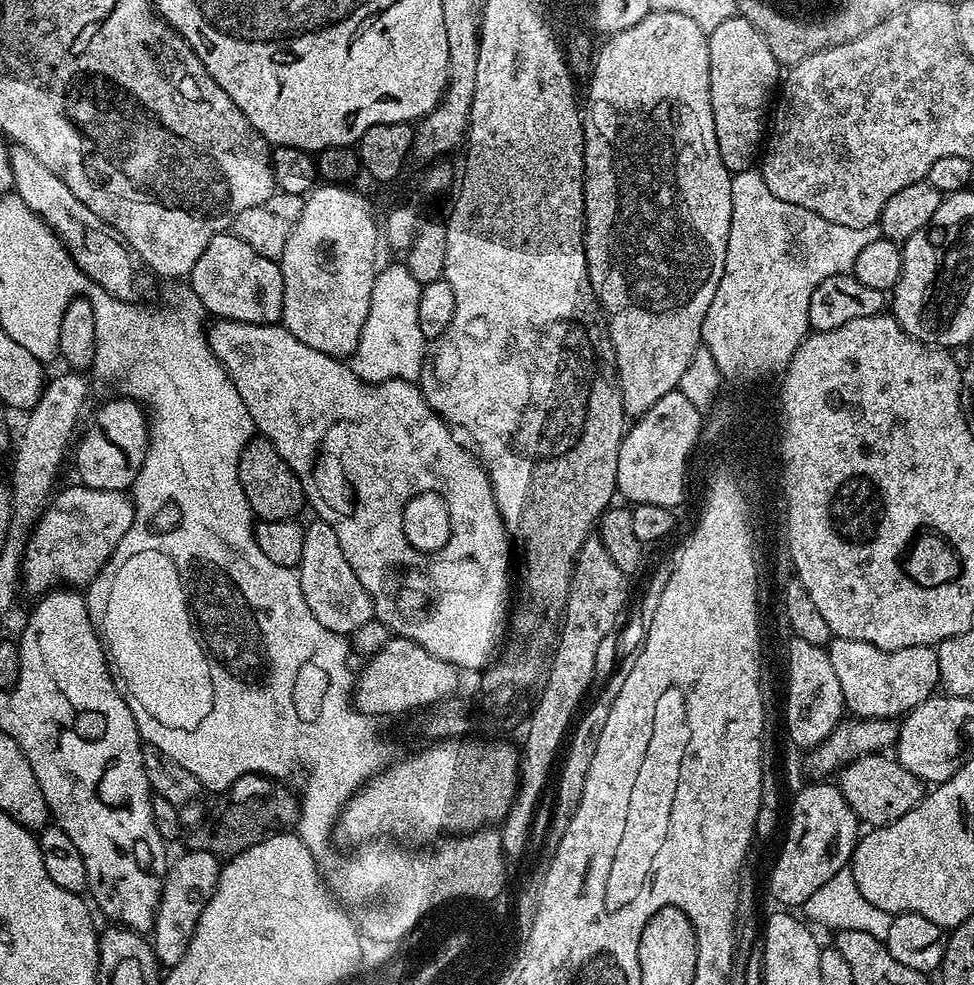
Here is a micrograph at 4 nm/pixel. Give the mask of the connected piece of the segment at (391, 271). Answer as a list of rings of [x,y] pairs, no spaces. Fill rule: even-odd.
[[[407,263],[388,264],[379,269],[370,294],[370,314],[362,326],[362,338],[353,350],[350,363],[354,374],[368,384],[387,380],[415,381],[424,369],[426,341],[422,326],[418,326],[418,302],[421,284],[410,274]]]

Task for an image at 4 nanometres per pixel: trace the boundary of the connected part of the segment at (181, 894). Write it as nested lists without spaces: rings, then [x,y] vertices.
[[[184,850],[184,853],[177,860],[175,857],[169,863],[168,873],[164,875],[164,889],[160,895],[160,904],[156,907],[156,921],[152,923],[150,933],[152,953],[156,955],[156,959],[160,961],[165,969],[173,968],[178,962],[182,962],[182,958],[186,958],[192,935],[202,918],[202,910],[206,910],[206,906],[220,881],[221,867],[221,861],[214,854],[193,852],[191,850]]]

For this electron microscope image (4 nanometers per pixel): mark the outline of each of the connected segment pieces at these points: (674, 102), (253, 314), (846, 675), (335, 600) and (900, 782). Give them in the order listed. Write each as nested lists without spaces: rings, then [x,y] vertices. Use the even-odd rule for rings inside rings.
[[[653,10],[642,22],[621,32],[613,32],[603,41],[604,54],[600,57],[596,80],[592,87],[591,111],[588,112],[587,136],[584,137],[584,158],[588,166],[588,203],[584,206],[584,249],[592,289],[600,301],[601,309],[608,322],[608,333],[616,348],[616,372],[620,376],[620,393],[624,411],[629,417],[643,416],[658,398],[677,391],[682,374],[690,364],[696,349],[701,347],[702,322],[718,282],[726,266],[726,242],[730,238],[730,218],[732,217],[732,178],[733,173],[722,162],[718,150],[718,134],[714,130],[714,110],[710,102],[710,50],[708,33],[703,32],[686,14]]]
[[[231,231],[221,232],[202,250],[202,258],[192,267],[191,280],[191,295],[213,317],[247,324],[275,324],[284,315],[284,283],[279,263],[262,258],[254,246],[246,246]]]
[[[835,637],[828,641],[826,651],[830,658],[830,666],[834,666],[834,675],[838,677],[838,686],[842,686],[842,698],[844,699],[844,707],[853,717],[861,720],[888,720],[891,718],[900,718],[918,707],[922,702],[926,702],[937,691],[940,683],[940,675],[938,674],[938,654],[935,647],[932,646],[910,646],[906,650],[882,650],[878,646],[870,646],[870,642],[854,642],[854,638]]]
[[[316,518],[313,521],[305,525],[302,558],[297,569],[303,598],[314,618],[326,630],[348,636],[374,618],[372,596],[351,569],[334,530],[322,519]]]
[[[869,754],[851,760],[838,773],[838,787],[846,802],[850,802],[857,821],[864,823],[865,820],[872,828],[881,828],[883,824],[902,818],[902,814],[914,810],[926,795],[924,781],[910,774],[906,766],[888,754]]]

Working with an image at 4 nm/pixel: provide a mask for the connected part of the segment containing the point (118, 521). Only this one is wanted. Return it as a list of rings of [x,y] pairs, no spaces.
[[[75,487],[60,488],[51,497],[28,539],[22,565],[22,588],[32,598],[39,598],[45,592],[61,586],[83,589],[83,584],[90,583],[104,567],[109,567],[110,561],[115,557],[118,542],[126,538],[126,530],[130,530],[134,520],[136,507],[132,504],[131,495]]]

